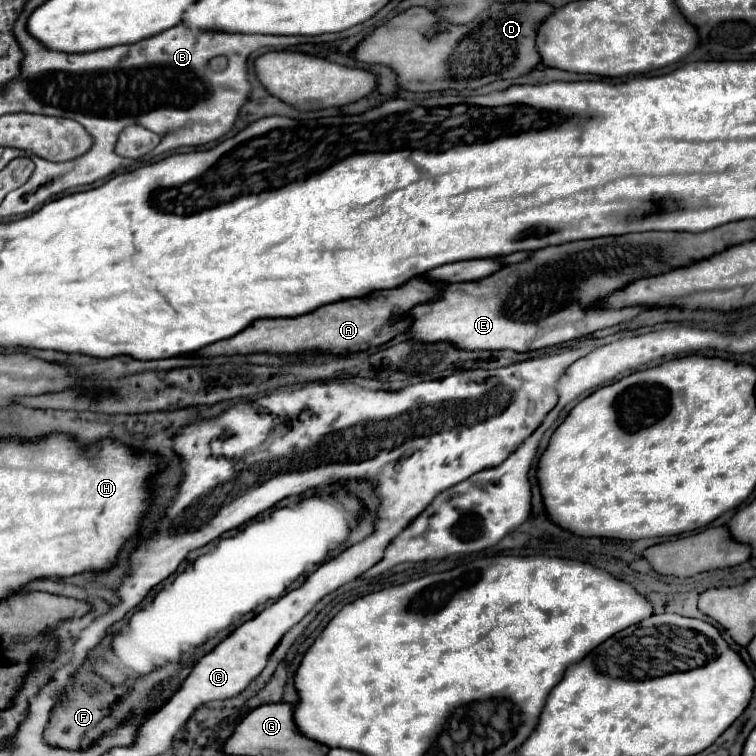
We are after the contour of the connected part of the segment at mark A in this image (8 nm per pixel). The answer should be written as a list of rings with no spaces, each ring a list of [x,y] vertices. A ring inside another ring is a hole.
[[[411,278],[407,284],[391,290],[377,290],[363,298],[349,298],[343,302],[321,306],[309,314],[295,318],[267,318],[257,320],[247,326],[237,336],[205,346],[191,356],[231,356],[231,354],[297,354],[297,352],[331,352],[331,354],[349,354],[361,352],[371,346],[381,346],[403,334],[409,328],[409,310],[415,304],[427,302],[439,294],[439,284],[431,284],[423,278]]]

